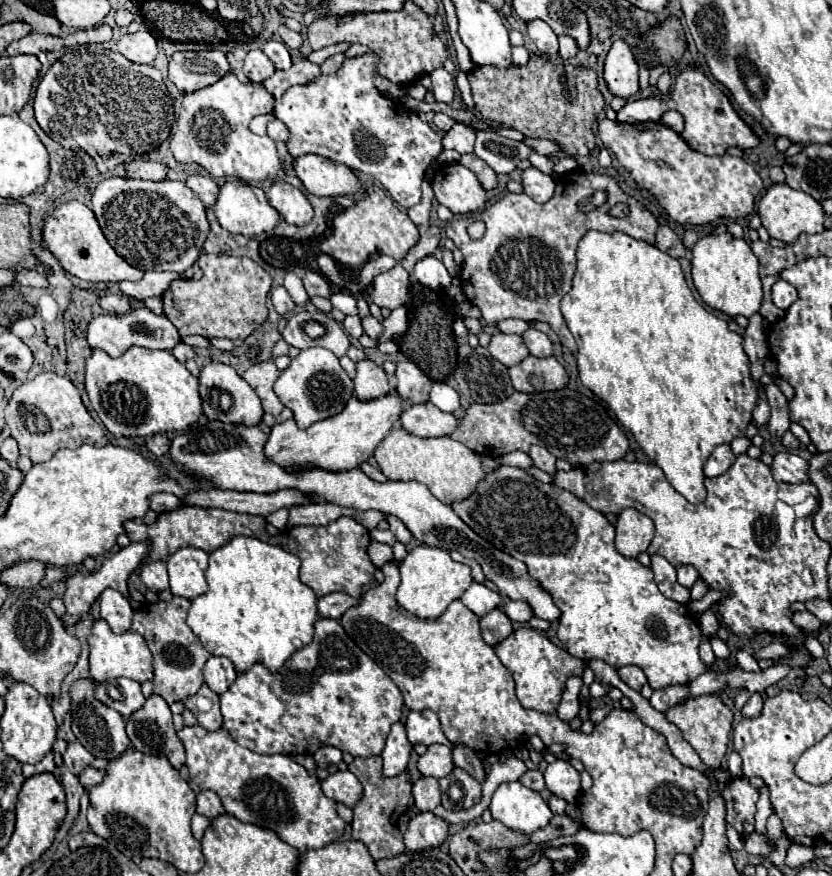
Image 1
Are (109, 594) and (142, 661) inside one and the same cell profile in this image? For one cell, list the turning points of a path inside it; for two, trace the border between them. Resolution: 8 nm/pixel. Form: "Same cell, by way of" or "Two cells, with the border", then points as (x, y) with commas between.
Two cells, with the border (100, 617), (106, 620), (107, 624), (111, 626), (111, 630), (114, 630), (117, 634), (122, 634), (131, 629)

